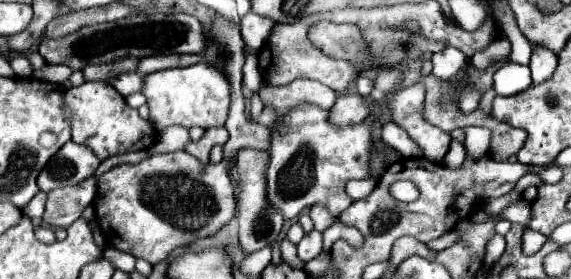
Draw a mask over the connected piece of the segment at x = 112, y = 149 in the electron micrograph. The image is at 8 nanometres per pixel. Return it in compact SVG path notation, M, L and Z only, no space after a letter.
M84 82L82 86L64 90L64 106L70 112L72 140L76 144L90 146L100 160L130 150L150 148L154 144L152 124L148 120L142 120L138 110L130 108L126 100L104 82Z

